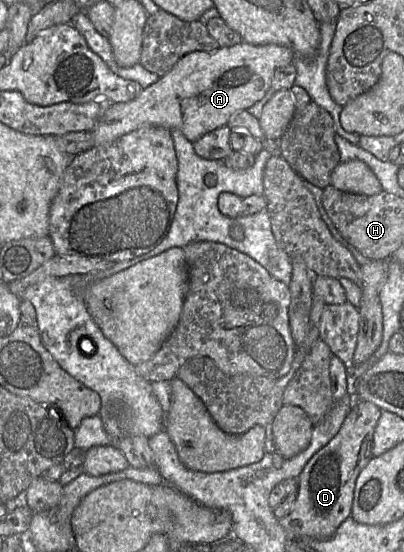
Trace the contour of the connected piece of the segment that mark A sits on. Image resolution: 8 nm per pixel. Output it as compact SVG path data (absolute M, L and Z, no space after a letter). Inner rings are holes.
M242 41L235 46L218 48L213 52L195 51L182 57L173 69L157 82L143 89L137 98L126 103L109 103L91 131L94 146L106 145L142 126L160 126L179 130L194 143L204 134L227 125L238 112L248 110L269 90L275 71L293 64L294 52L285 46L252 45Z

